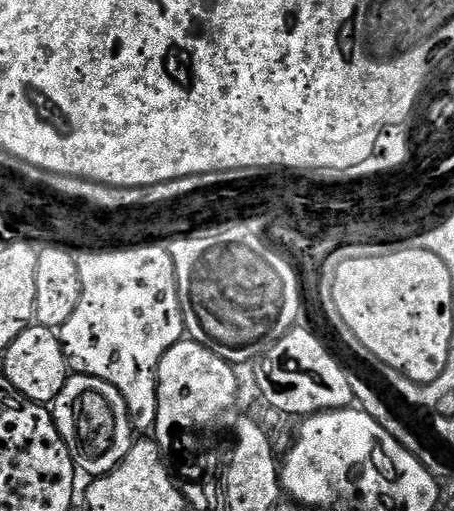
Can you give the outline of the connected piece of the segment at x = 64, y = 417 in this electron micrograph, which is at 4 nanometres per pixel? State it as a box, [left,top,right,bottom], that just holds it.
[51,373,135,478]

